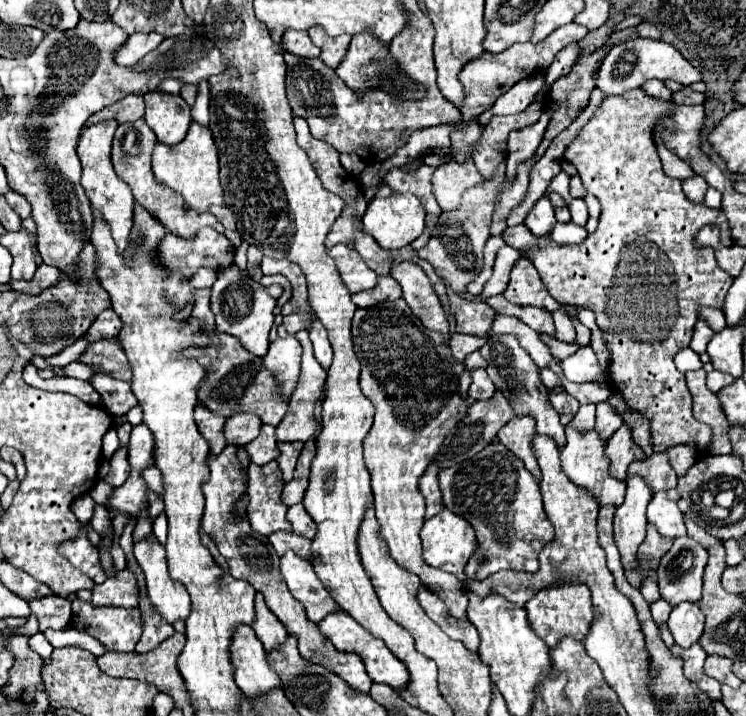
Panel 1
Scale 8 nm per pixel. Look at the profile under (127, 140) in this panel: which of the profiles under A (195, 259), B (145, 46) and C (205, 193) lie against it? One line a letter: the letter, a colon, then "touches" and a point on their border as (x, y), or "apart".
A: touches (202, 228)
B: apart
C: touches (159, 181)

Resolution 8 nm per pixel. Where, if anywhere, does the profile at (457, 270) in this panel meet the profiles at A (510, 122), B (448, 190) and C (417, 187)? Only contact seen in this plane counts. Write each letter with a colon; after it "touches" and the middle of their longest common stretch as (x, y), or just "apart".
A: touches (495, 168)
B: touches (461, 196)
C: touches (431, 231)

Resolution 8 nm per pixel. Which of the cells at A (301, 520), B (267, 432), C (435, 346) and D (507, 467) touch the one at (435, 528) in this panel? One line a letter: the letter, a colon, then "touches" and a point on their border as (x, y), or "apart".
A: apart
B: apart
C: touches (428, 563)
D: touches (466, 521)

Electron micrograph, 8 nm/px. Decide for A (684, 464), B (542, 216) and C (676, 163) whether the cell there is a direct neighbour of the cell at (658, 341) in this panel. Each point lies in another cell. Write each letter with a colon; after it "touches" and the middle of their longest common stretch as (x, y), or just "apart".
A: touches (686, 445)
B: touches (533, 233)
C: touches (660, 160)

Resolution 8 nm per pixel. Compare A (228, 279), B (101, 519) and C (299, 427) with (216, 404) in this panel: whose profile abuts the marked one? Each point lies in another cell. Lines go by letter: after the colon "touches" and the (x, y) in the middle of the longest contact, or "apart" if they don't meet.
A: touches (238, 342)
B: apart
C: touches (284, 414)

